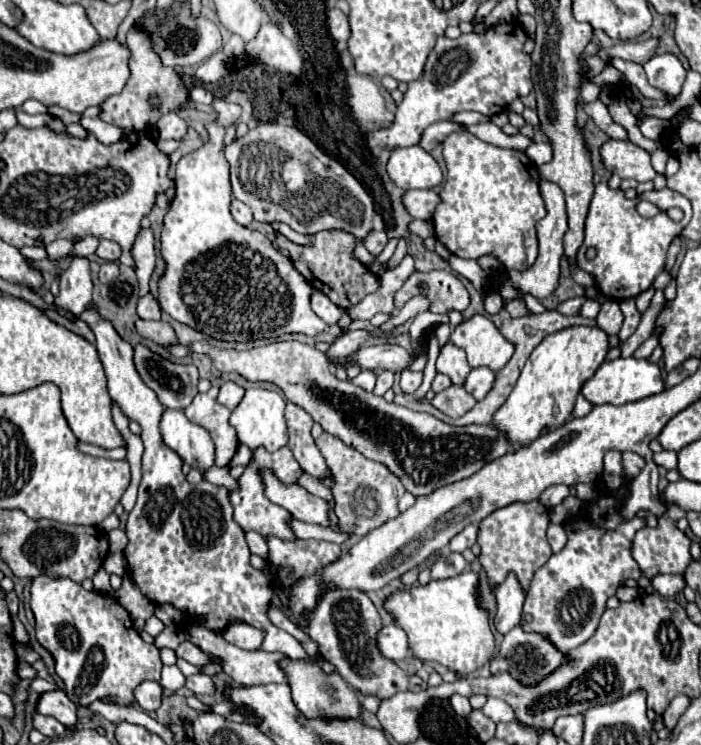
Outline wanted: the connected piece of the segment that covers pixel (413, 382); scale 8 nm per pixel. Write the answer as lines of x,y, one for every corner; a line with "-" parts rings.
402,371
400,387
404,393
414,393
422,383
422,373
412,373
412,371

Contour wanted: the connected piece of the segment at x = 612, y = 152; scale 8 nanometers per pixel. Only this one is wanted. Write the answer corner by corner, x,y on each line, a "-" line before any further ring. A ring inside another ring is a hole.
610,139
600,147
600,155
606,169
622,179
652,181
656,177
656,171
650,165
650,153
632,141

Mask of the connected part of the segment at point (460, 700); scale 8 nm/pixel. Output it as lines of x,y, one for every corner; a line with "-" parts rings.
452,695
450,697
450,703
452,703
452,709
456,711
456,715
468,715
472,711
470,703
468,703
468,697
462,697
462,695

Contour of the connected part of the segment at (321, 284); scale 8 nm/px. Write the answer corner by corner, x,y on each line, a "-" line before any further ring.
318,231
310,235
310,245
298,245
286,239
282,233
276,233
278,249
288,249
290,261
300,271
300,275
318,291
328,295
328,299
342,307
350,309
358,305
368,293
374,293
380,287
380,277
374,275
364,263
354,257
354,247
360,239
348,231

